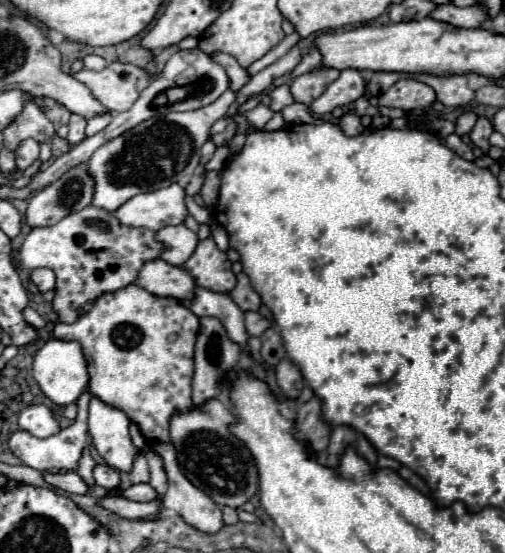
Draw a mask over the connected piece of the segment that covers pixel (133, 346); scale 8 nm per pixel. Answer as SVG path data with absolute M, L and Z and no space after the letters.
M129 284L97 298L89 312L79 316L77 322L59 322L53 334L61 340L77 340L83 346L83 354L89 364L91 394L109 406L123 410L129 420L139 426L147 446L163 458L169 478L163 506L177 512L193 528L211 534L223 526L221 508L181 474L175 448L169 440L171 414L193 406L189 384L193 378L193 346L197 330L199 318L175 298L161 298Z

